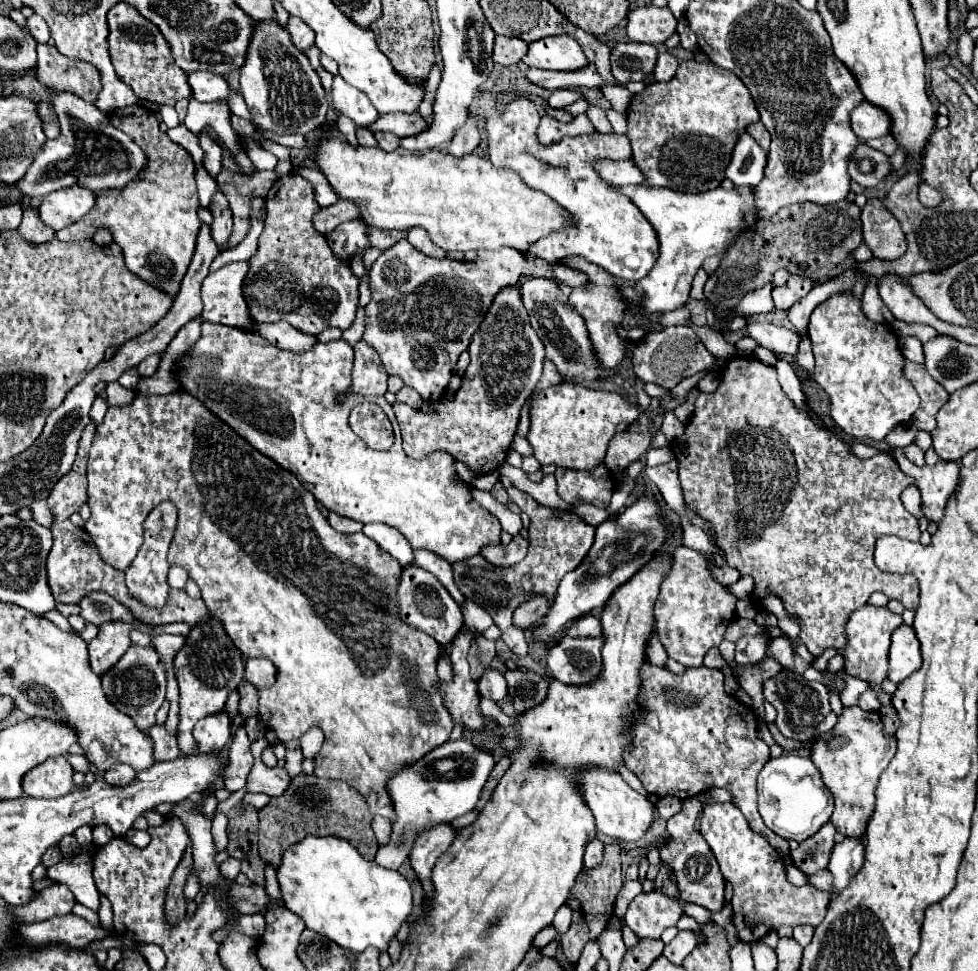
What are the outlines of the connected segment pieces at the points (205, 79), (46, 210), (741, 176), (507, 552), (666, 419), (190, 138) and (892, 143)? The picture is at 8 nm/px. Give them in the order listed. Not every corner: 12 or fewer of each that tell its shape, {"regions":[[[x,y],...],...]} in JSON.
{"regions":[[[207,71],[187,73],[197,101],[227,99],[229,85]],[[81,185],[49,193],[39,215],[57,231],[95,207],[95,191]],[[749,133],[735,141],[725,175],[757,187],[765,177],[765,149]],[[519,535],[507,547],[491,545],[483,557],[499,567],[513,567],[528,553]],[[672,411],[663,415],[661,430],[669,441],[682,435],[685,424]],[[169,129],[175,143],[191,153],[203,165],[205,153],[199,139],[189,129]],[[893,135],[869,139],[867,145],[889,157],[897,151]]]}

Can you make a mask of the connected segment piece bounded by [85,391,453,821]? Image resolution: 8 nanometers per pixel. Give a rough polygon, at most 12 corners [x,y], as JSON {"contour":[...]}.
{"contour":[[187,391],[107,409],[85,531],[167,555],[281,743],[393,821],[443,745],[401,565]]}

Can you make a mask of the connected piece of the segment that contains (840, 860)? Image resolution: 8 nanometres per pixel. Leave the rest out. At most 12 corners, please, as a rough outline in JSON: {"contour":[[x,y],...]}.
{"contour":[[863,837],[837,843],[829,871],[837,897],[865,861]]}

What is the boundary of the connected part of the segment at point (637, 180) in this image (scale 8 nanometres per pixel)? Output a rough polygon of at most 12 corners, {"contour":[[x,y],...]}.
{"contour":[[601,161],[597,171],[613,185],[643,185],[633,161]]}

